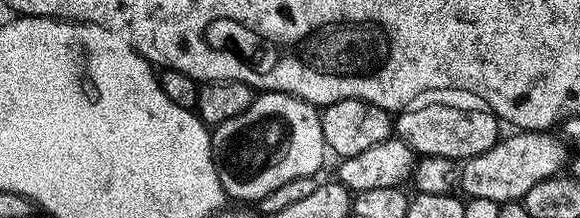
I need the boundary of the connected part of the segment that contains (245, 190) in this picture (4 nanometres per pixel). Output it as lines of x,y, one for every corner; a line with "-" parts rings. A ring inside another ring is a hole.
263,92
252,99
251,104
237,118
214,125
211,132
211,153
221,178
221,186
228,197
235,200
258,202
262,196
293,182
293,178
315,176
323,164
323,131
319,117
320,109
298,96
288,96
285,92

